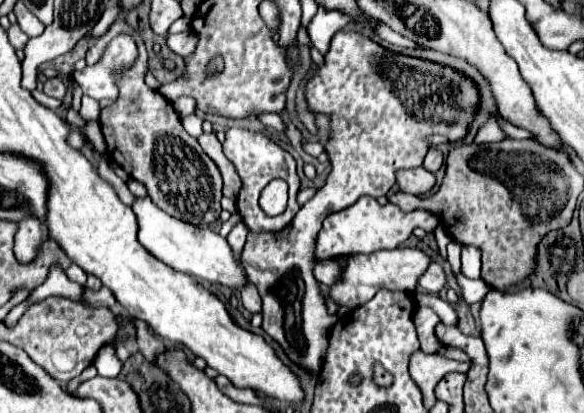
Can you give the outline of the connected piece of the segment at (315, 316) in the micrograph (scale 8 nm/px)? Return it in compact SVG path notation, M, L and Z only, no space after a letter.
M339 30L339 32L331 38L329 50L327 50L327 54L323 56L323 60L325 60L325 62L323 62L321 66L317 66L317 68L313 70L311 78L307 80L307 86L305 86L305 100L307 100L309 112L313 112L313 114L329 114L329 116L331 116L331 128L329 128L329 140L327 140L327 144L325 144L325 152L329 154L329 160L331 160L331 168L333 168L333 170L331 170L331 174L327 176L325 186L299 210L299 214L291 220L291 224L289 224L287 228L283 228L283 230L279 230L279 232L257 232L257 234L255 234L255 232L249 232L247 242L245 242L245 246L243 246L243 250L241 250L241 256L239 256L241 266L243 266L245 272L249 274L249 282L257 286L257 290L259 290L259 294L261 294L261 298L263 298L263 330L265 330L275 342L279 342L279 346L285 350L285 354L289 356L291 362L299 364L301 368L305 368L305 370L311 372L313 376L317 376L317 374L321 372L321 364L323 364L325 352L327 352L327 348L329 348L329 330L331 330L333 324L337 322L337 316L329 316L327 304L325 304L325 296L321 294L319 282L317 282L315 276L313 276L313 268L315 268L315 264L317 264L317 258L315 258L315 244L317 244L317 234L319 234L319 228L321 228L323 220L325 220L331 212L349 208L351 204L355 204L355 202L357 202L361 196L365 196L365 194L367 194L367 196L373 196L373 198L385 196L385 194L395 186L395 182L397 182L397 180L395 180L397 170L403 170L403 168L417 168L417 166L423 164L423 158L425 158L427 150L431 148L431 144L427 142L429 136L445 134L451 142L461 142L461 140L465 140L467 130L469 130L473 118L477 116L477 112L479 112L479 102L481 102L481 94L479 94L477 84L475 84L471 78L467 78L463 72L459 72L459 70L455 70L455 68L451 68L451 66L441 66L441 64L437 64L437 62L423 60L423 58L393 54L393 52L385 50L383 46L379 46L377 42L369 40L367 36L363 36L363 34L359 34L359 32L343 32L343 30Z

